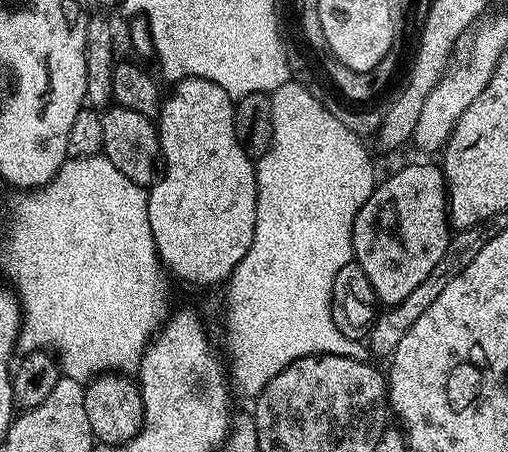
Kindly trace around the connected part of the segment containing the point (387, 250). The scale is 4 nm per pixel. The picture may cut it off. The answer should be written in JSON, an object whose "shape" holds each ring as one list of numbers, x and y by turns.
{"shape":[[413,162,410,166,405,166,402,170,397,170,390,176,386,182,378,181,373,188,373,195,366,200,363,208,359,208,359,212,355,216,355,224,353,225,353,257,359,264,359,268,366,273,367,280,373,289,378,303,382,307,388,308,399,305,403,300,407,300,407,296,411,296,412,290,430,274,431,268,435,268,435,264,439,264,439,260,443,260,443,252,447,252,447,244,451,237,451,223,449,221,449,212,447,209,447,199,445,196,445,176,440,165,432,166,429,162]]}

